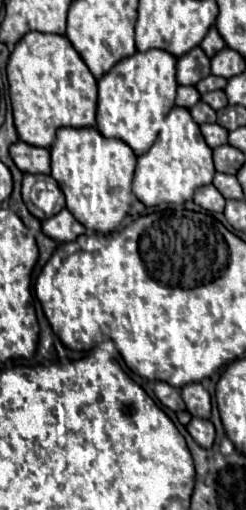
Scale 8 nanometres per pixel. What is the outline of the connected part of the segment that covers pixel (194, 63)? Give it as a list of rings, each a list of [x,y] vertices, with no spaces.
[[[201,47],[191,49],[187,55],[177,59],[177,83],[179,85],[197,85],[197,81],[209,75],[209,59]]]

